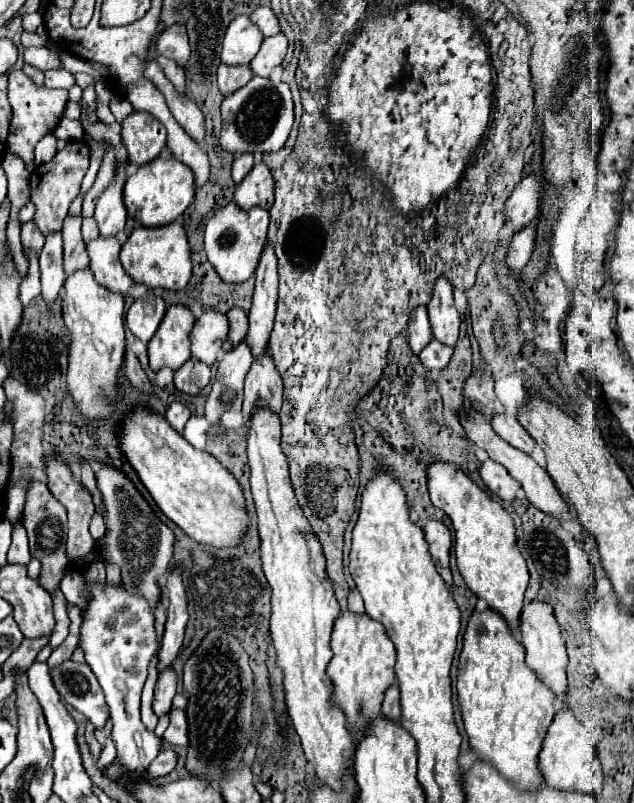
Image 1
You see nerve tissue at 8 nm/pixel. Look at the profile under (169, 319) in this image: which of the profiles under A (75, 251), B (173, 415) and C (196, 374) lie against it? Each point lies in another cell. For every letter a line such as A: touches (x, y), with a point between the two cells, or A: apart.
A: apart
B: apart
C: touches (183, 364)

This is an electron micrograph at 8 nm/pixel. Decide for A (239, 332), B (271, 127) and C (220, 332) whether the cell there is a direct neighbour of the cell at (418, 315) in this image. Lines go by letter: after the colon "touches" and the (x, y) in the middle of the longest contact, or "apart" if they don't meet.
A: apart
B: apart
C: apart

